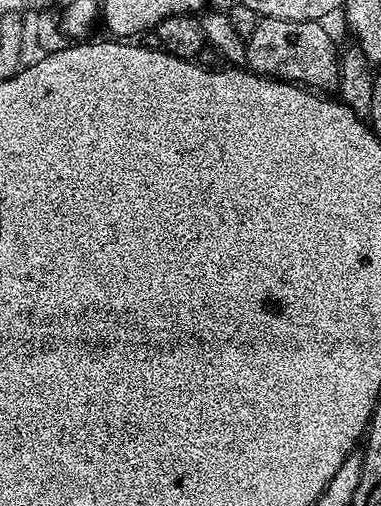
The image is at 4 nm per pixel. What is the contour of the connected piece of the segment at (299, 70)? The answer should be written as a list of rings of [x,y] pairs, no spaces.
[[[262,17],[256,31],[246,38],[245,64],[259,75],[277,77],[291,85],[315,91],[337,90],[340,49],[334,46],[324,26],[321,20],[297,22],[296,19]]]

